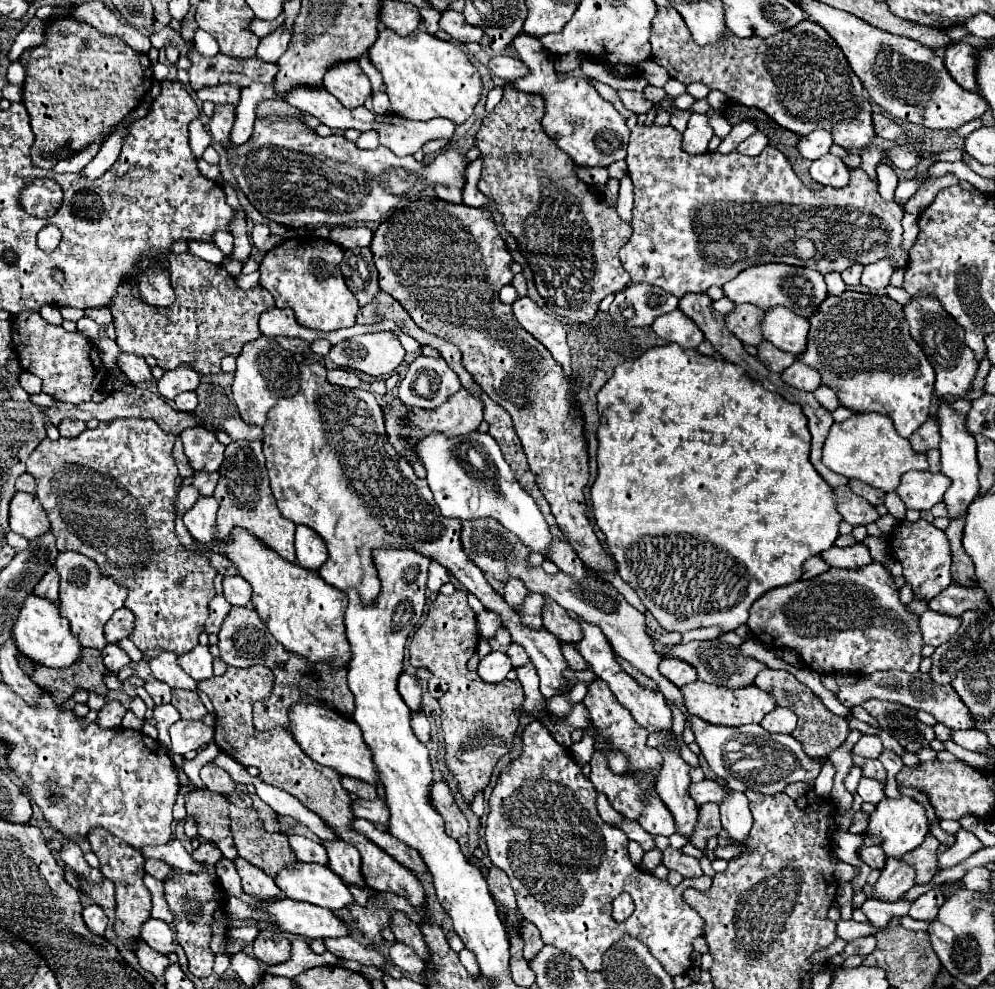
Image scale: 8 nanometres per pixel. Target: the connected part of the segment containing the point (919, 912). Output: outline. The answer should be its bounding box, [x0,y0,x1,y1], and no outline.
[909,888,943,920]

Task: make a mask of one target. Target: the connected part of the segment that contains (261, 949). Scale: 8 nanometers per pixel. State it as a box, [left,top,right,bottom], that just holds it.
[253,932,291,964]

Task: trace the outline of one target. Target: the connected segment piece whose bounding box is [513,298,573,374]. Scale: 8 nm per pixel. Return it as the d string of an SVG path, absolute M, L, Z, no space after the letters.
M517 298L513 304L513 312L517 322L551 352L565 374L571 374L571 348L565 340L567 332L563 324L555 316L543 312L531 298Z

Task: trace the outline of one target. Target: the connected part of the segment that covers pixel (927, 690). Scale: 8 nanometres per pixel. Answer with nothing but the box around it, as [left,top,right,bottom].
[835,670,977,730]

